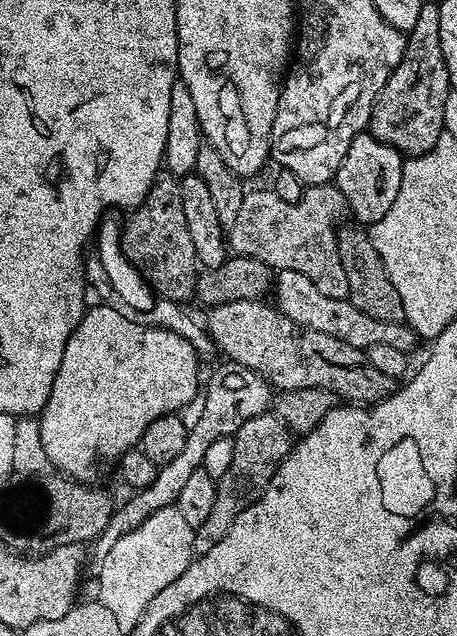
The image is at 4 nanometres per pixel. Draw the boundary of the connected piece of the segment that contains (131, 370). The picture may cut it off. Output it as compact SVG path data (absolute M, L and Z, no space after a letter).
M103 302L89 307L87 311L85 311L83 318L80 319L78 326L74 330L74 334L66 342L66 350L62 354L62 366L54 378L54 386L50 390L50 398L46 402L44 409L38 414L42 447L46 452L49 465L51 465L57 473L81 482L99 481L96 479L103 474L104 467L106 467L107 464L115 465L122 454L133 451L133 449L139 445L142 434L146 434L146 426L150 426L150 422L154 422L154 418L171 416L184 410L180 408L186 407L192 399L195 401L202 388L198 353L186 338L182 338L168 329L156 328L152 324L141 322L131 315L125 314L126 316L123 316L118 309L111 308L108 304L108 302Z

